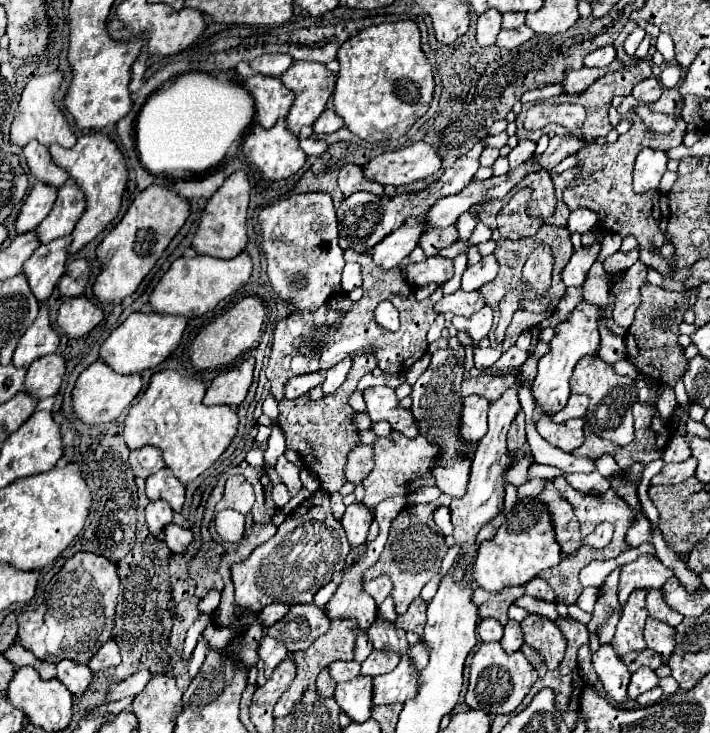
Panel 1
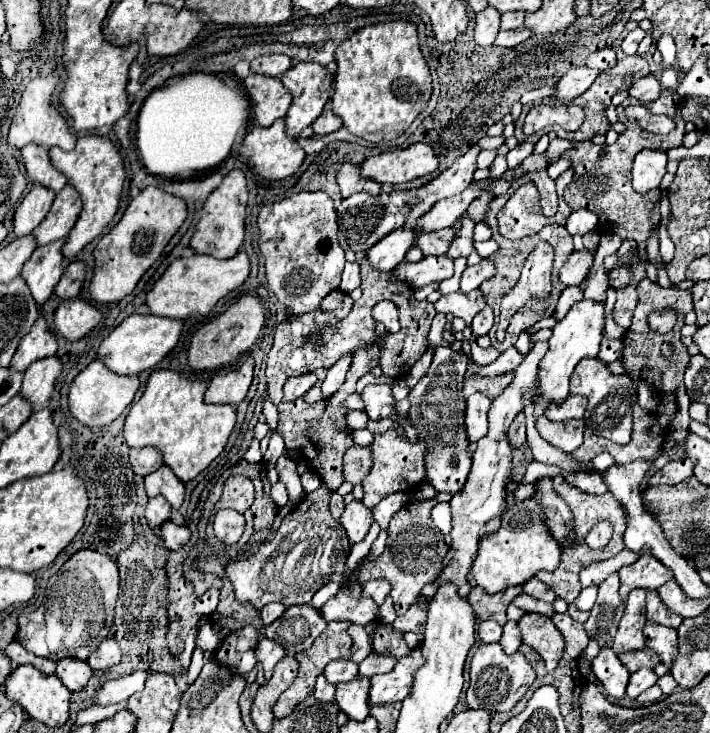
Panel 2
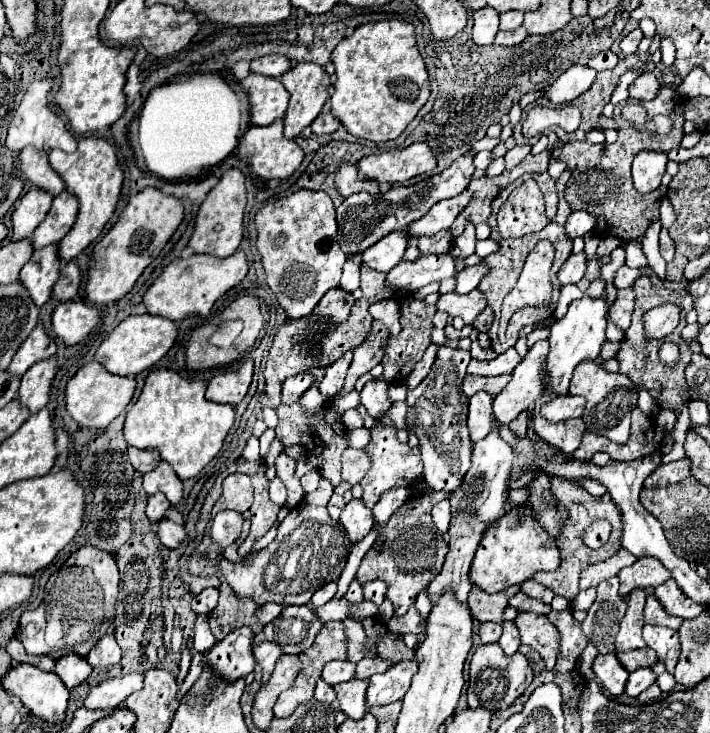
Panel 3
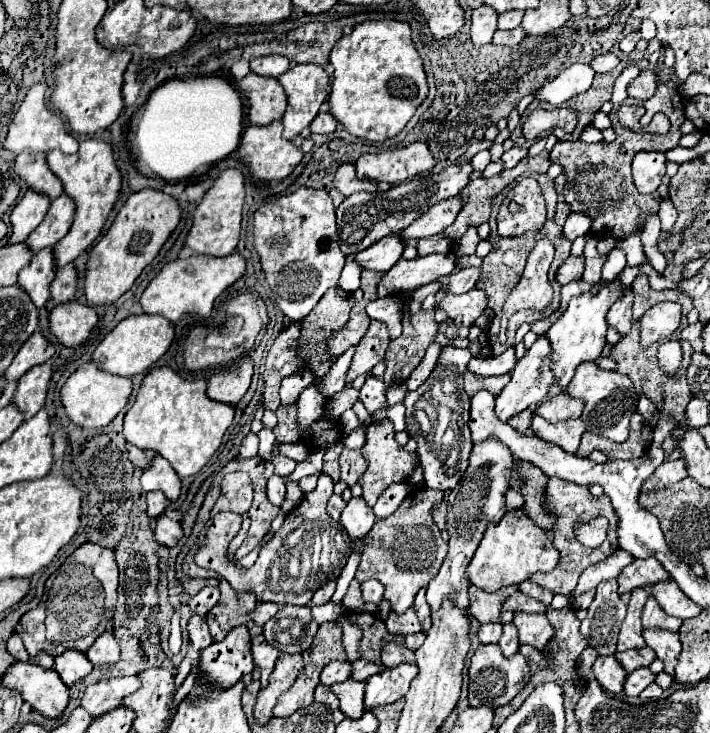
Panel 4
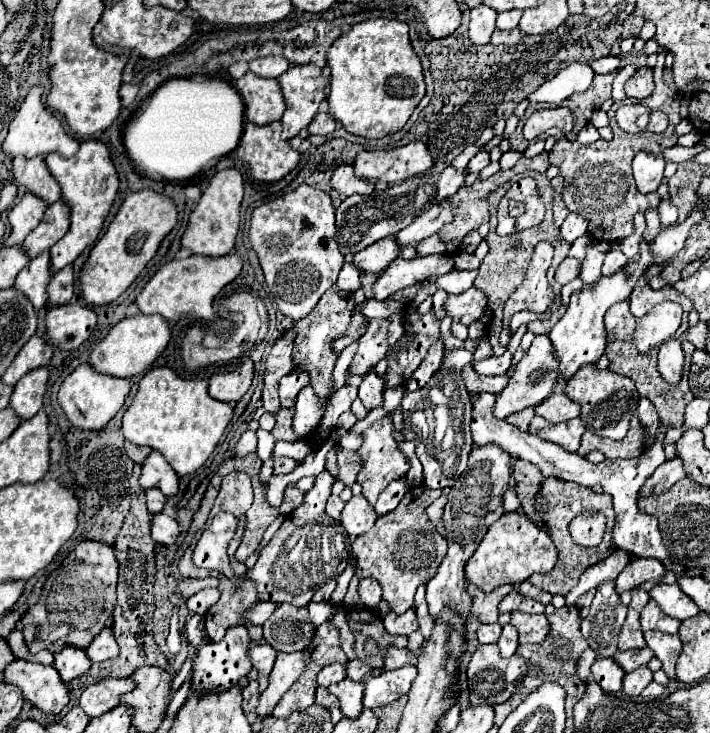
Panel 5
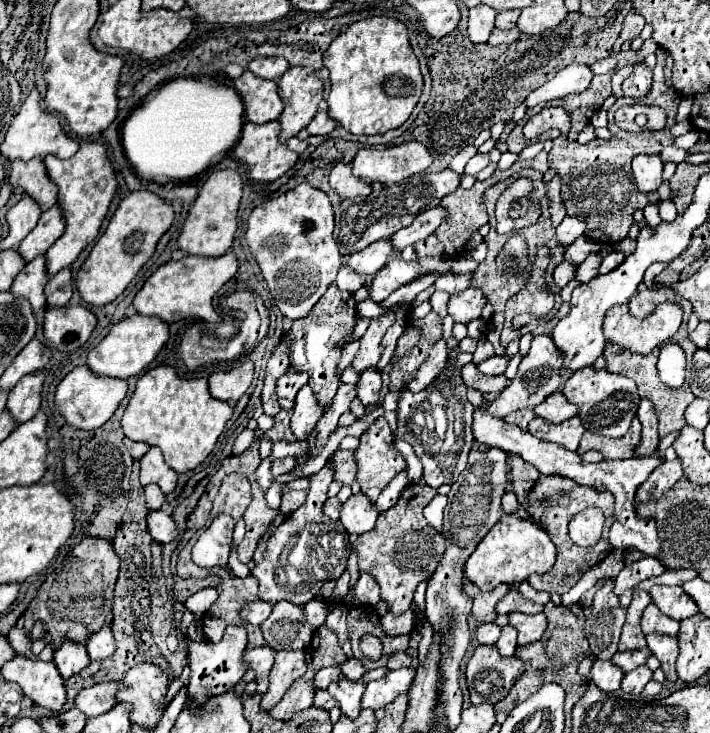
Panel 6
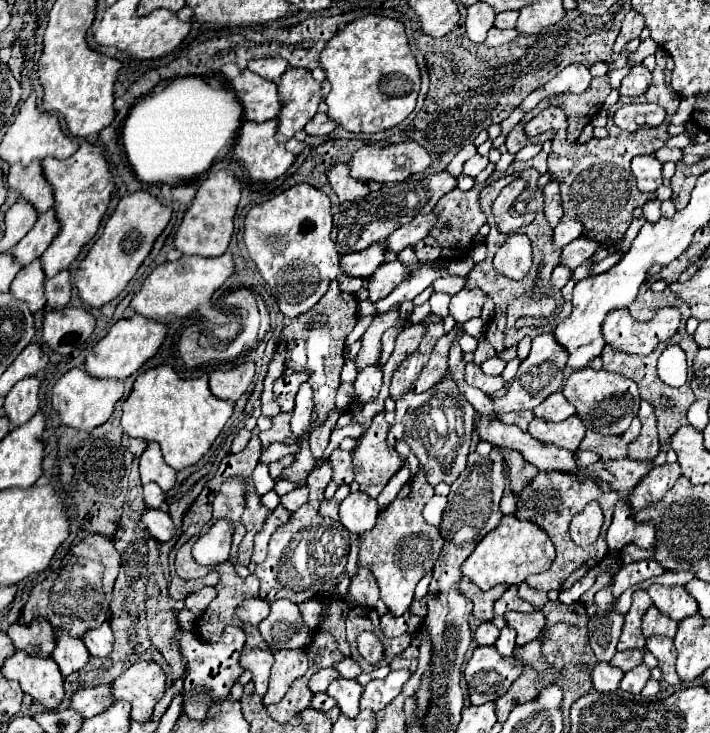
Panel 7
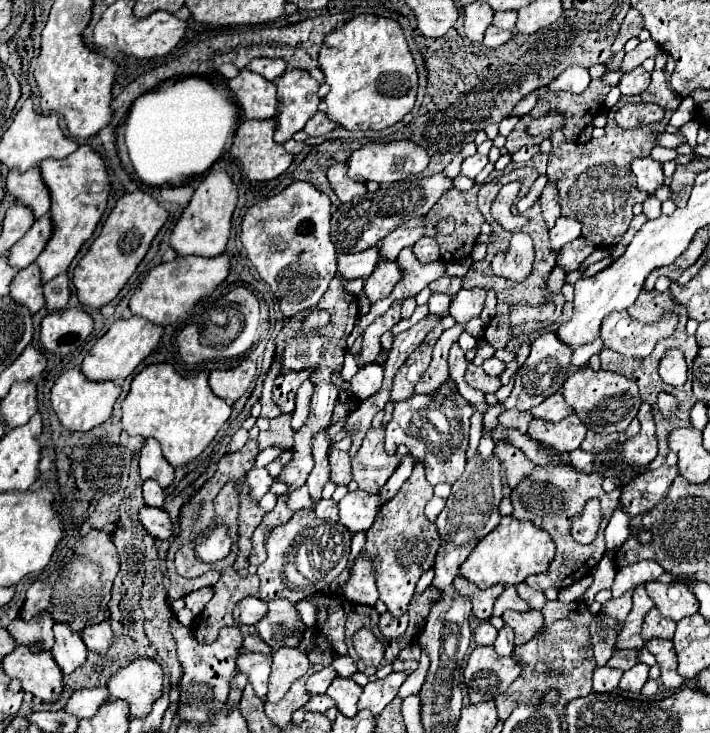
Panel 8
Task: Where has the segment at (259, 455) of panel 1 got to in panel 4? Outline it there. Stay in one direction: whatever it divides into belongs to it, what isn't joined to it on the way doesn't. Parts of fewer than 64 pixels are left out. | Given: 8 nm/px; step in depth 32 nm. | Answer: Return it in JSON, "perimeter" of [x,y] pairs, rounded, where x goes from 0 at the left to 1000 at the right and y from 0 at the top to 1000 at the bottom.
{"perimeter":[[[349,592],[341,603],[341,611],[338,611],[338,625],[358,625],[363,622],[363,595],[361,592]]]}

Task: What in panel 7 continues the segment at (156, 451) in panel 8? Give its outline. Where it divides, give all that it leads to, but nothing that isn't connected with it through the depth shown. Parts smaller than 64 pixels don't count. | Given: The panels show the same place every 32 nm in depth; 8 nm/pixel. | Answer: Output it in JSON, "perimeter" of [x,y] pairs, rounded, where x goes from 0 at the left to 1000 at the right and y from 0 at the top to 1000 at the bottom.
{"perimeter":[[[208,606],[206,617],[197,622],[197,655],[200,660],[220,658],[228,666],[228,671],[245,666],[248,641],[231,630],[223,606]]]}

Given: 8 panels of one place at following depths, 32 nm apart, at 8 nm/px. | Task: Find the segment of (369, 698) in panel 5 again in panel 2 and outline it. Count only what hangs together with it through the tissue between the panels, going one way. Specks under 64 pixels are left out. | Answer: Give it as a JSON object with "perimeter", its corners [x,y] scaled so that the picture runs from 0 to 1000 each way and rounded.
{"perimeter":[[[592,881],[580,884],[580,889],[569,898],[561,900],[558,911],[546,920],[524,922],[524,936],[521,936],[521,960],[552,960],[552,958],[566,958],[572,950],[580,944],[580,930],[586,914],[597,906],[597,895],[592,889]]]}

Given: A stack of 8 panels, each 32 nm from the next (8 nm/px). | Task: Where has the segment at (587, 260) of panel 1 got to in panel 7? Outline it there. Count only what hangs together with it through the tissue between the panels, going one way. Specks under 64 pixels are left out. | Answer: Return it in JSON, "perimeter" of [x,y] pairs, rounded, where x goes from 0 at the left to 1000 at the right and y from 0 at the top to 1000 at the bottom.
{"perimeter":[[[789,360],[789,363],[783,363],[783,366],[780,366],[777,387],[780,387],[780,393],[783,393],[783,396],[792,396],[792,393],[794,393],[794,387],[797,387],[803,379],[806,379],[806,368],[803,368],[800,363]]]}

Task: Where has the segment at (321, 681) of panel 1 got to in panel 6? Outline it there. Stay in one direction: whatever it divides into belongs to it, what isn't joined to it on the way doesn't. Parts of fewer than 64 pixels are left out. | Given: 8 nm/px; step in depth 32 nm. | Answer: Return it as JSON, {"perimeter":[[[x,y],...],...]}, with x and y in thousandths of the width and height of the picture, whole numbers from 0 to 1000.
{"perimeter":[[[445,941],[445,950],[442,950],[442,963],[454,963],[456,969],[465,969],[468,963],[473,963],[473,955],[459,944],[459,941]]]}

